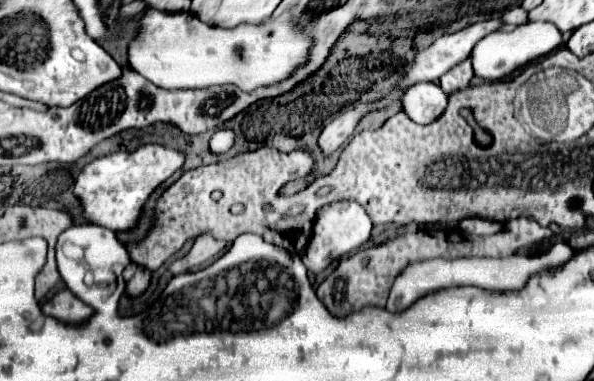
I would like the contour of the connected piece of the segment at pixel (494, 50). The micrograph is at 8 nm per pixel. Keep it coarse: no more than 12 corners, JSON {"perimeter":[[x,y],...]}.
{"perimeter":[[549,22],[481,38],[475,76],[501,80],[563,44]]}

